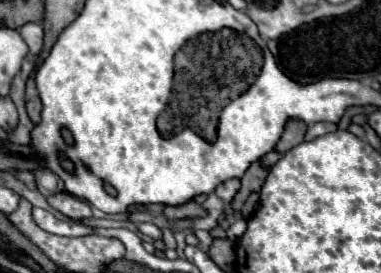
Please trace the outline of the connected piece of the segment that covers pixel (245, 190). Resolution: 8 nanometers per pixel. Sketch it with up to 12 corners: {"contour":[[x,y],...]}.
{"contour":[[255,163],[241,177],[241,189],[231,201],[241,211],[251,193],[259,193],[267,169]]}

